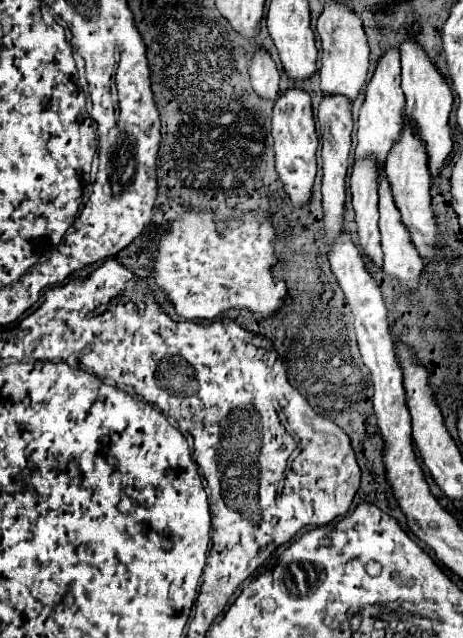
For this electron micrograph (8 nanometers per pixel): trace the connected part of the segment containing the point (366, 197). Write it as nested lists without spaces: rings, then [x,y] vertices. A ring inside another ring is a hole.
[[[355,161],[351,173],[351,195],[355,209],[355,223],[359,235],[361,253],[375,265],[383,265],[383,251],[379,245],[379,227],[377,227],[377,177],[375,161]]]

